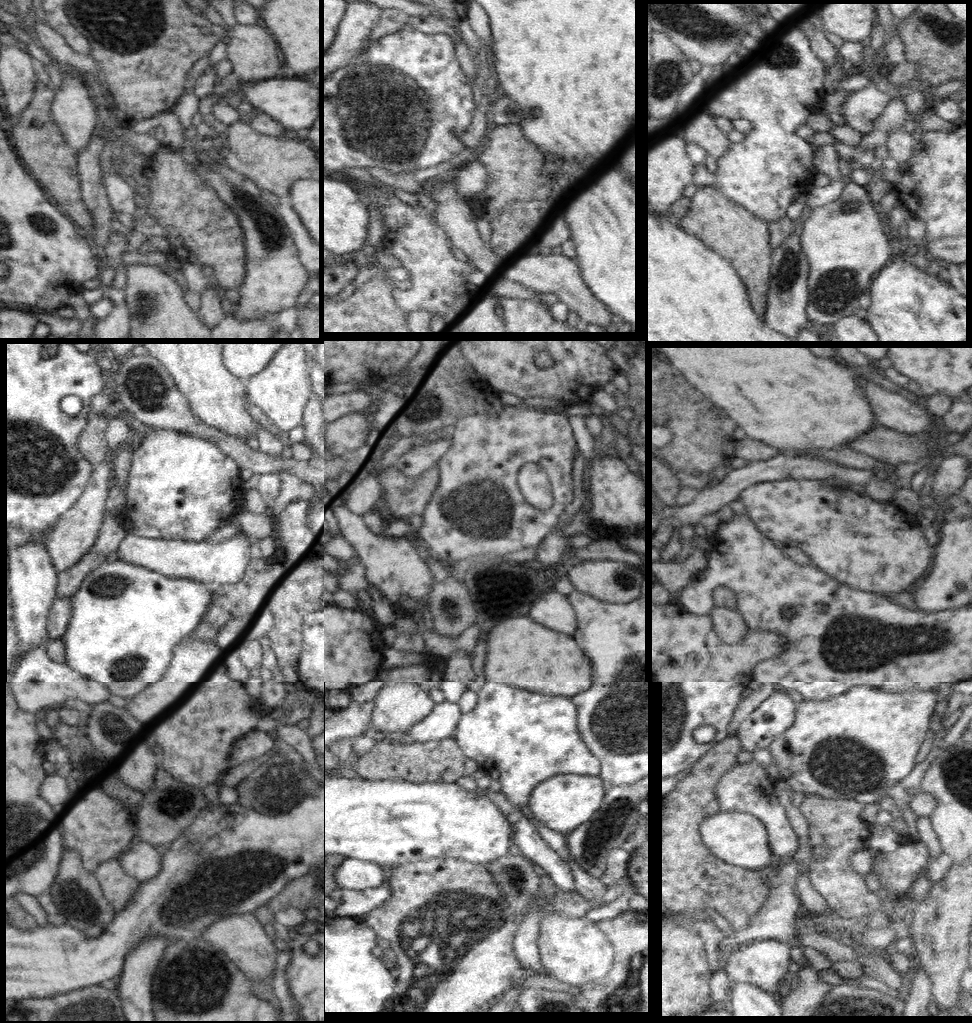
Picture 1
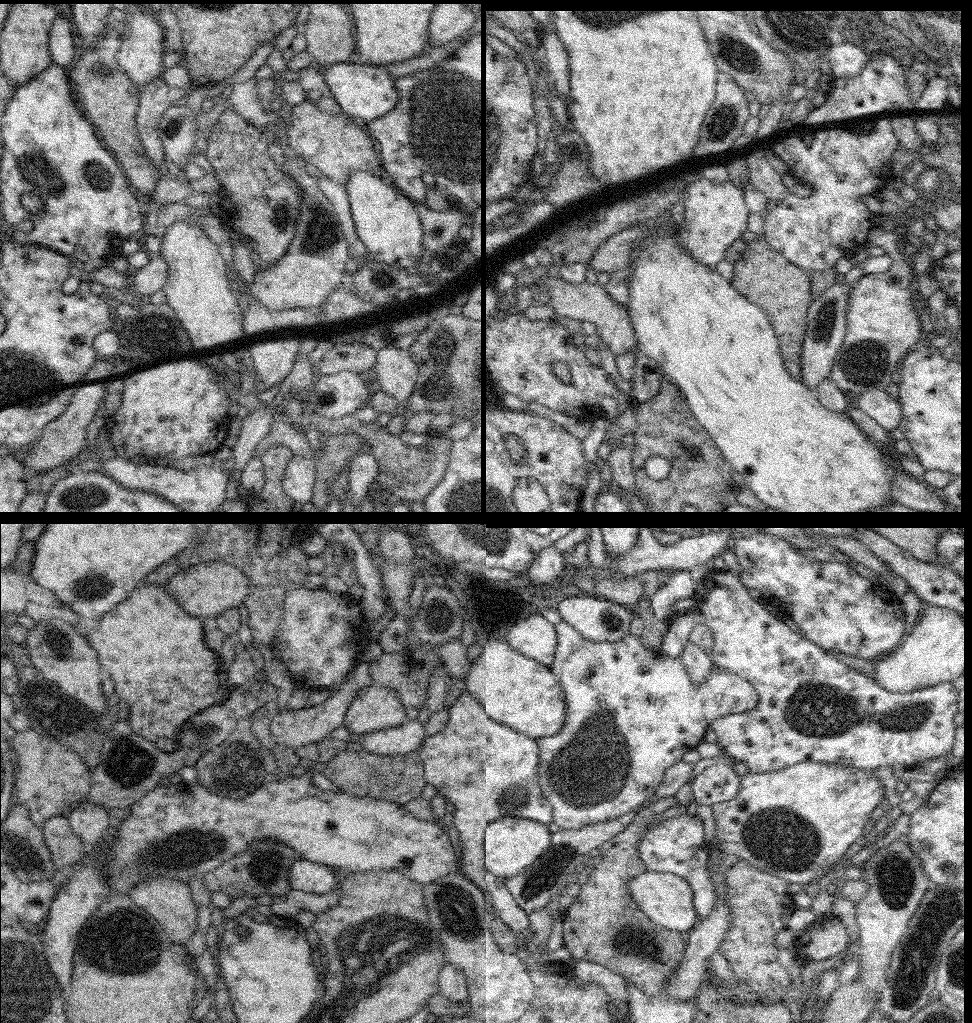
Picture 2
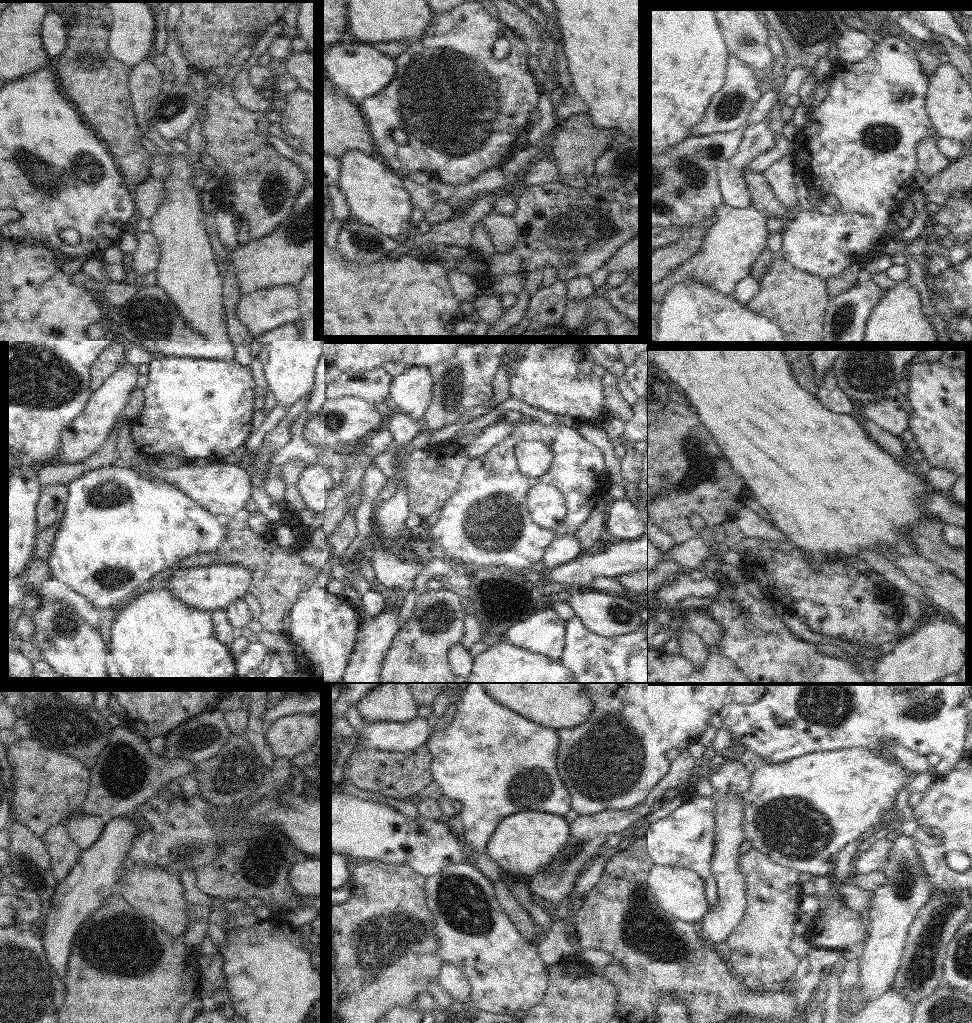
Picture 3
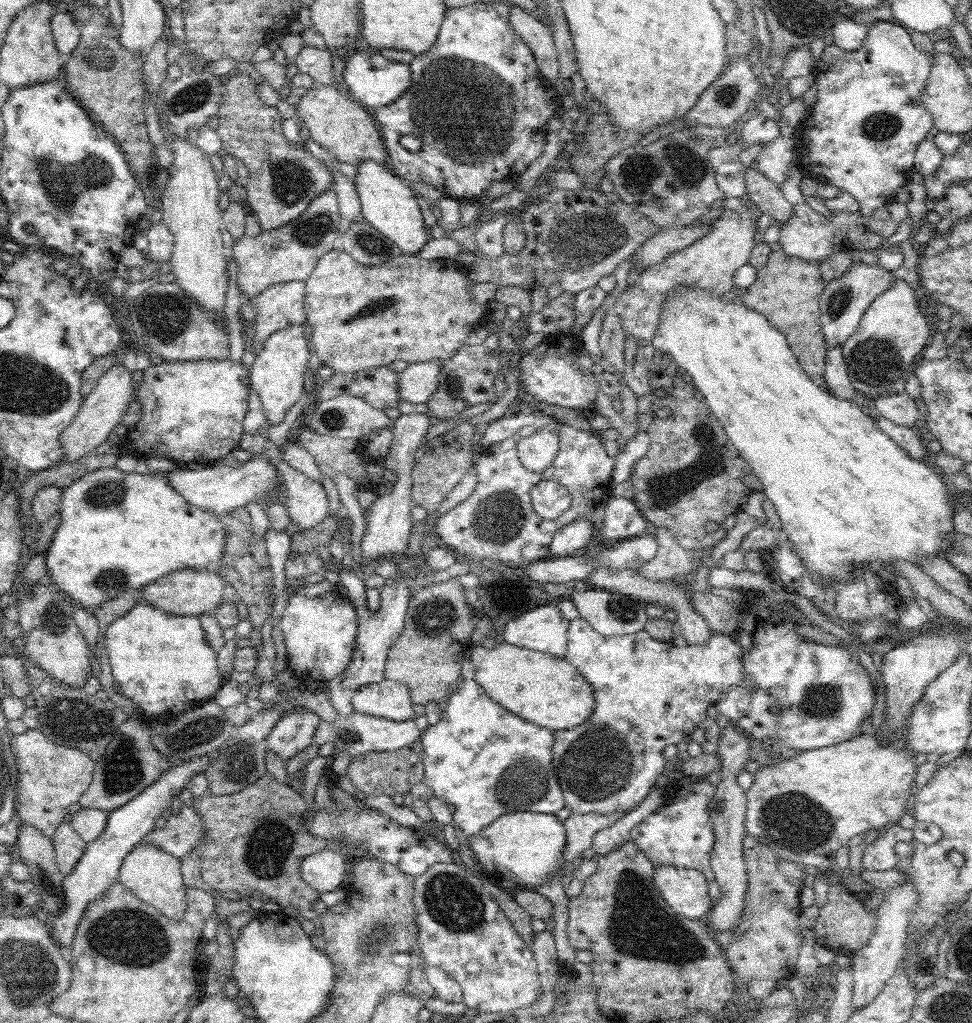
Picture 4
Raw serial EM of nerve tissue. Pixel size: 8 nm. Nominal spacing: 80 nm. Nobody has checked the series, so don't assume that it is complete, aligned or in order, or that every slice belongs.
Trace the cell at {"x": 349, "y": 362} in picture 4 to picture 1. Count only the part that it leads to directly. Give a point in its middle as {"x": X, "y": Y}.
{"x": 346, "y": 345}

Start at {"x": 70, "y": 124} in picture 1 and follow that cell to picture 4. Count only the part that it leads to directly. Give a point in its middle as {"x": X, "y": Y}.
{"x": 143, "y": 20}

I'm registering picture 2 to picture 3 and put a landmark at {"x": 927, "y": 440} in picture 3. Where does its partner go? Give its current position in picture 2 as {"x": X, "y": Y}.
{"x": 922, "y": 436}

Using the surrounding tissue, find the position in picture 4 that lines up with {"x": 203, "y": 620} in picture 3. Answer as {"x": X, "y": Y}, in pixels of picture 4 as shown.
{"x": 194, "y": 625}

